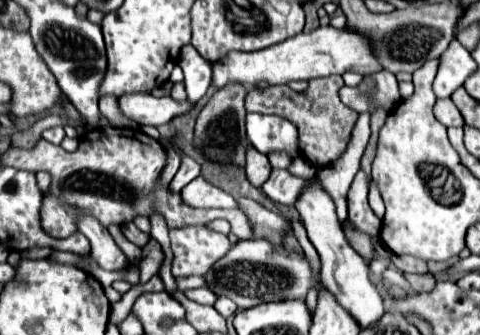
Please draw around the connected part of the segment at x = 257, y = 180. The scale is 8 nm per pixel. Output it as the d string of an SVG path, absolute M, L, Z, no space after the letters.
M249 145L249 151L247 151L247 163L245 163L245 173L247 173L247 179L253 187L261 187L267 179L269 179L269 173L271 173L271 165L269 165L269 159L267 155L259 153L255 147Z

